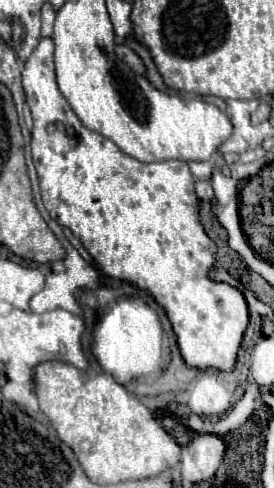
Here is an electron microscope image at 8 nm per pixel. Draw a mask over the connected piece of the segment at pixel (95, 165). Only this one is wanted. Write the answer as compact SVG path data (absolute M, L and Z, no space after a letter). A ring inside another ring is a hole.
M42 38L32 56L26 60L26 68L22 72L26 102L34 118L32 158L40 178L42 202L48 214L52 214L60 226L72 230L72 234L84 244L84 248L108 276L132 282L140 290L152 294L152 298L166 310L178 338L178 348L188 366L216 368L226 372L232 370L240 350L242 334L248 326L248 306L240 290L208 278L208 270L214 264L212 240L204 234L204 228L198 220L198 196L194 192L194 178L188 170L188 164L182 160L144 164L120 152L112 140L82 126L56 86L52 54L52 38Z

